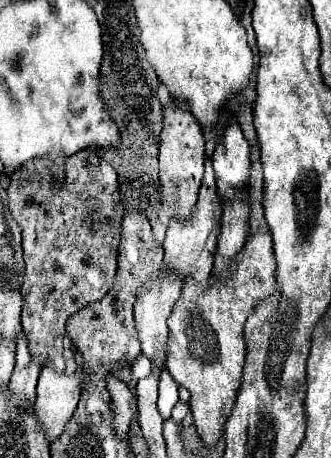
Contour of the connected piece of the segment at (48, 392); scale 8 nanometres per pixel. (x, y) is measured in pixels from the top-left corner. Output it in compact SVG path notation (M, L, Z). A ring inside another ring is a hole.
M51 366L41 370L35 414L49 442L55 442L55 438L61 436L65 424L73 416L81 396L81 386L83 378L77 374L57 374Z

